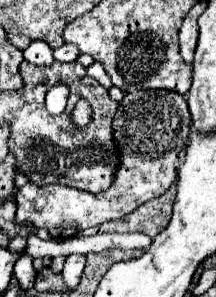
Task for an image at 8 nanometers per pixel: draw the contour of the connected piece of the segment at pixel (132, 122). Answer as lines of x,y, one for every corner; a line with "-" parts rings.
134,91
124,95
112,121
114,139
120,147
120,167
112,187
104,193
78,191
66,185
38,187
26,183
16,193
16,225
44,227
50,237
76,237
80,231
132,213
146,201
160,197
176,183
180,151
188,143
190,111
186,99
174,91

